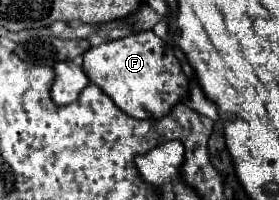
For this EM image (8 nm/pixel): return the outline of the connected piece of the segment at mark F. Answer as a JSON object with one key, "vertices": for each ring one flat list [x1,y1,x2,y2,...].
{"vertices":[[143,31,91,47,83,55,83,71,89,81,101,87,121,111,135,119,165,117,173,105,183,101,189,93,189,79,185,77,173,47,159,39,153,31]]}

